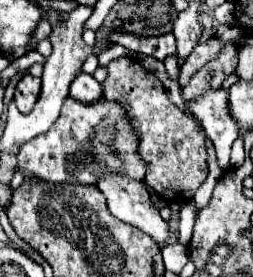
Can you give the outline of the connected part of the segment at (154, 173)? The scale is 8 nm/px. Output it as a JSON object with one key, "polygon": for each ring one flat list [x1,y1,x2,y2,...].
{"polygon":[[120,57,110,61,108,77,102,83,102,89,104,97,120,101,134,121,132,125,140,137,140,153,148,163,144,183,148,183,150,189,154,189,154,193,162,199,178,205,188,203,206,179,208,149,206,135,200,125,168,99,162,81,136,59]]}

